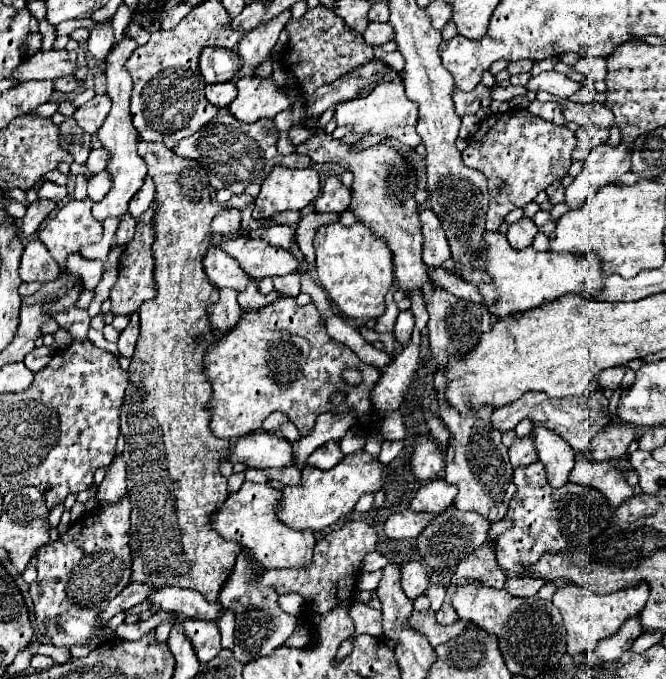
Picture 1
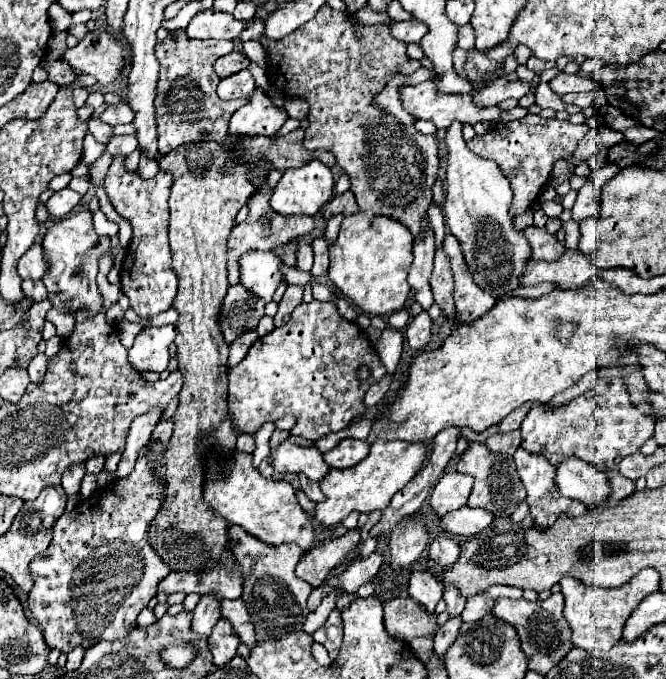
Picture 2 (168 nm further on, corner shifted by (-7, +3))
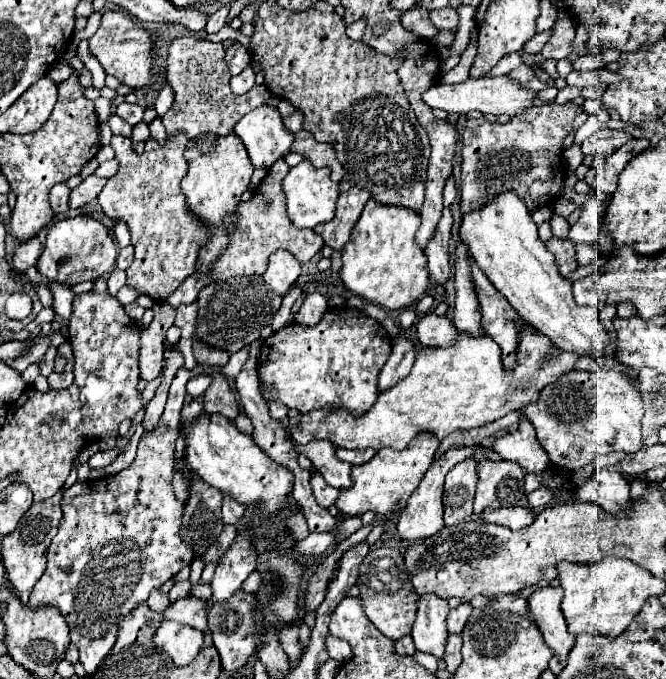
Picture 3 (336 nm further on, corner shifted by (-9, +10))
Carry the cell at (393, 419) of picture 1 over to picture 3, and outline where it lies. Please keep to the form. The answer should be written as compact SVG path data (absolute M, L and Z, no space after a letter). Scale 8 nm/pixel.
M430 433L416 435L406 449L394 451L394 449L380 449L366 465L352 467L352 487L340 489L338 501L334 507L344 515L362 515L366 511L374 513L386 513L390 509L396 509L396 505L404 507L410 493L418 487L424 473L432 465L432 457L438 449L440 441Z

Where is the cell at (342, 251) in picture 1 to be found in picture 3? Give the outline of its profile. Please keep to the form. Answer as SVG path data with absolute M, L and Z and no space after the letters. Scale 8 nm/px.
M368 199L358 223L352 229L350 241L342 249L340 279L346 289L390 311L404 309L420 299L428 285L428 269L426 255L414 243L418 227L418 213L406 207L388 207Z

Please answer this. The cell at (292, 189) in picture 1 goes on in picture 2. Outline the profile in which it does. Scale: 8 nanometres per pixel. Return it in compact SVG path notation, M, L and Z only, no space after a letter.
M314 160L284 172L270 198L278 214L314 216L334 194L334 178L326 164Z

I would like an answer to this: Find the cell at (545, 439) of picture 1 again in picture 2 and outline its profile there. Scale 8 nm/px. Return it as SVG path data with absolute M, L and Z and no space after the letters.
M564 460L556 472L556 486L560 488L560 494L586 504L588 508L604 504L612 494L608 474L582 460Z

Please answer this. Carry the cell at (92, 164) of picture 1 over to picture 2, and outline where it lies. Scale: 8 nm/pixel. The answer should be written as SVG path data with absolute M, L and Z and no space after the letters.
M114 136L106 148L112 156L116 156L116 152L124 152L128 156L130 152L134 152L138 148L138 140L134 136Z

